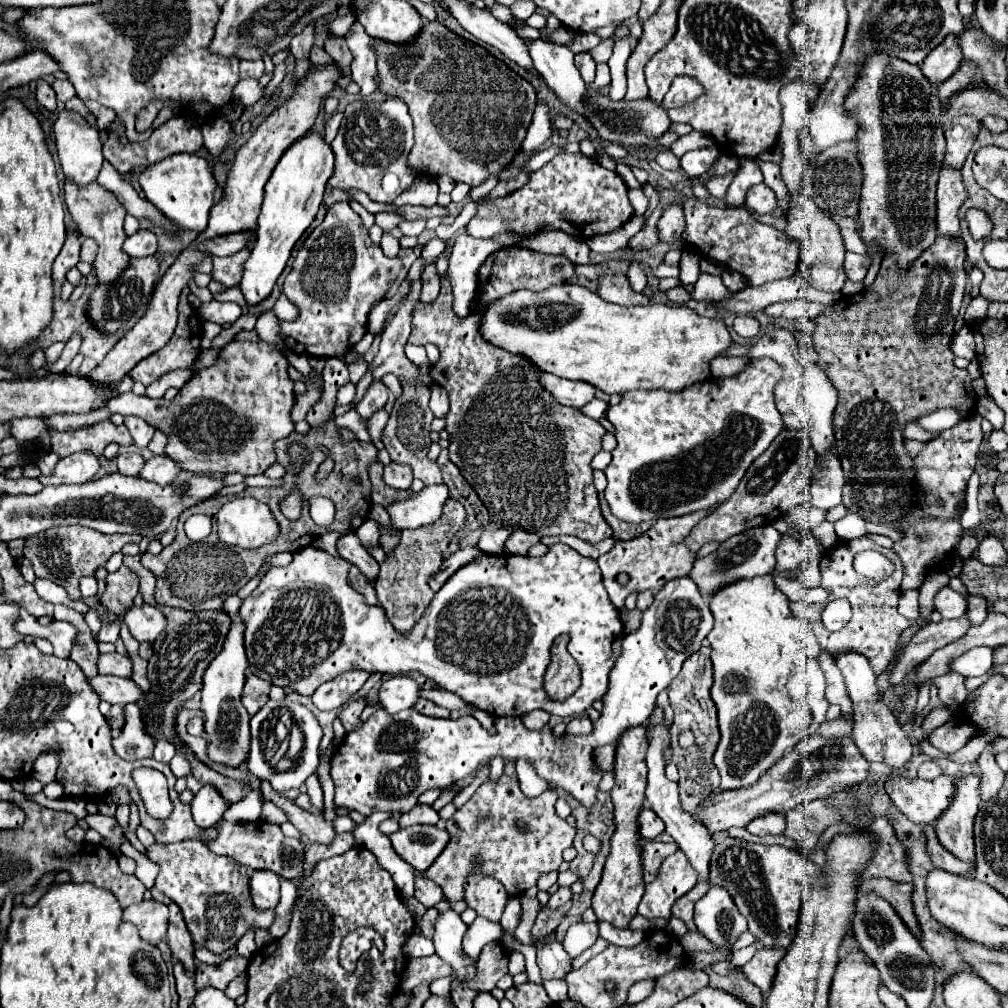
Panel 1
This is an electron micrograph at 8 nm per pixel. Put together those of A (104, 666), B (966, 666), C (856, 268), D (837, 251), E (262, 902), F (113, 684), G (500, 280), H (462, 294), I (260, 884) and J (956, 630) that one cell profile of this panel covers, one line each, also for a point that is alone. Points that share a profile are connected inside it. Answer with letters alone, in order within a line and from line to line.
A
B
C
D
E I
F
G
H
J

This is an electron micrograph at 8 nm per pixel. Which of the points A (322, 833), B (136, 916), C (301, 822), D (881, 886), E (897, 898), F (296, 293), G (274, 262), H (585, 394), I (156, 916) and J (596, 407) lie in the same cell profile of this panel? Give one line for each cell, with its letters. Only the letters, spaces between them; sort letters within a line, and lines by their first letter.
A C
B I
D E
F
G
H
J

